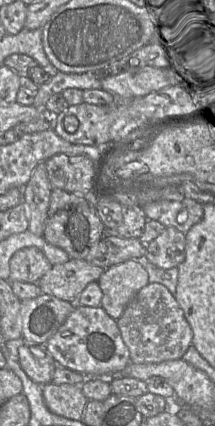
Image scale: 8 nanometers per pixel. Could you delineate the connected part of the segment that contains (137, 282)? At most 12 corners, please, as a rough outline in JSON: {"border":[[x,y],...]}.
{"border":[[142,262],[106,268],[101,306],[117,320],[150,282]]}

